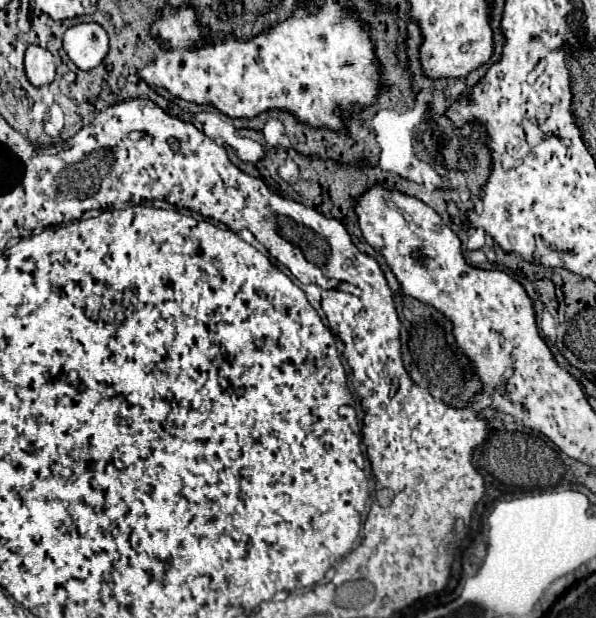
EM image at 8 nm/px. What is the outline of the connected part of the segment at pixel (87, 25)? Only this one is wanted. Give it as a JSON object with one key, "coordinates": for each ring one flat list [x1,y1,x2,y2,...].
{"coordinates":[[82,22,64,32,64,50,80,70,98,66,108,52,106,30,96,22]]}

